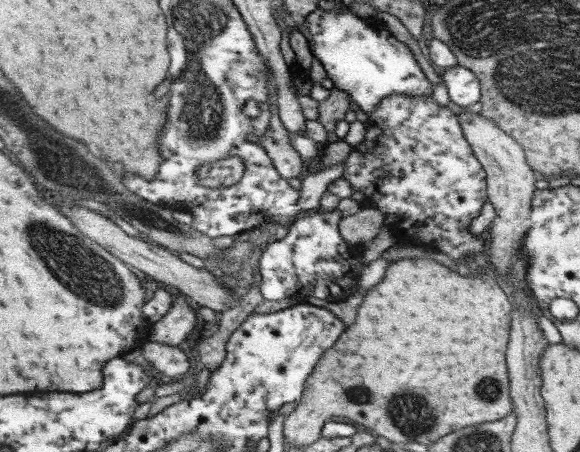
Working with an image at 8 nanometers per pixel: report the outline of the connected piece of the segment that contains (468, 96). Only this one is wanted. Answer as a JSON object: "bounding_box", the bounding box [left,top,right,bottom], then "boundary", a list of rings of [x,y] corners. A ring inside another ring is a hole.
{"bounding_box":[439,65,480,108],"boundary":[[[458,65],[445,68],[439,75],[441,84],[447,89],[450,101],[468,108],[480,99],[479,81],[476,76],[465,67]]]}

